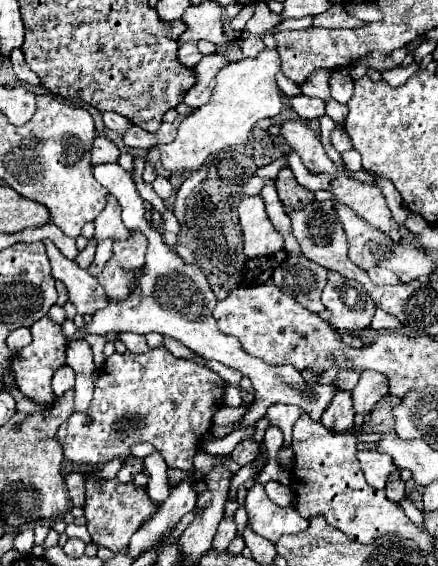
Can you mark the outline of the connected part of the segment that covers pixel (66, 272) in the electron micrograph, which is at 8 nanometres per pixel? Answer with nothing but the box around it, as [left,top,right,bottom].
[44,243,108,315]

